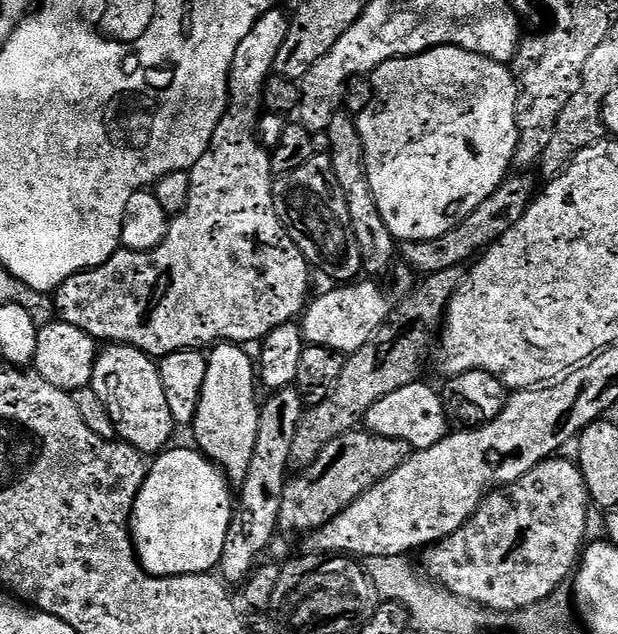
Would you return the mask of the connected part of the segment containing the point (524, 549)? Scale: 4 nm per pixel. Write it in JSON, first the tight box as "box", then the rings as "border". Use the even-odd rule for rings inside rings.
{"box":[422,455,590,614],"border":[[[553,455],[546,461],[538,462],[526,475],[522,475],[522,479],[518,479],[509,485],[501,485],[493,488],[485,496],[484,500],[481,501],[480,506],[472,512],[471,519],[461,529],[454,531],[454,535],[438,541],[434,545],[427,546],[422,553],[422,556],[424,556],[424,565],[422,564],[423,572],[435,584],[440,585],[444,589],[448,589],[454,596],[460,597],[463,601],[467,601],[477,607],[483,607],[489,611],[505,614],[515,613],[518,609],[530,607],[542,599],[551,597],[553,593],[557,592],[563,586],[560,584],[567,577],[569,580],[573,576],[574,570],[581,560],[582,550],[586,545],[584,536],[588,533],[588,505],[590,506],[588,488],[586,487],[586,479],[582,475],[579,464],[575,460],[567,461],[564,455]]]}

